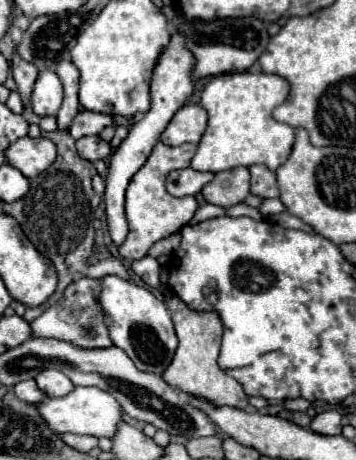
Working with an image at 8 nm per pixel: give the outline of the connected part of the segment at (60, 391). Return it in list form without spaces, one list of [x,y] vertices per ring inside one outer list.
[[[43,370],[37,378],[37,386],[47,398],[61,398],[67,396],[75,386],[61,370]]]

